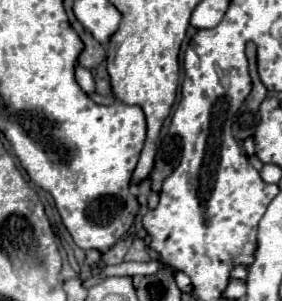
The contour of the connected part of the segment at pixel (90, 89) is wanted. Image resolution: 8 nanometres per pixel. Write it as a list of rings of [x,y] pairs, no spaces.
[[[76,67],[76,81],[78,81],[78,85],[90,95],[90,93],[94,93],[94,77],[92,77],[92,73],[88,71],[88,69],[84,69],[84,67]]]

